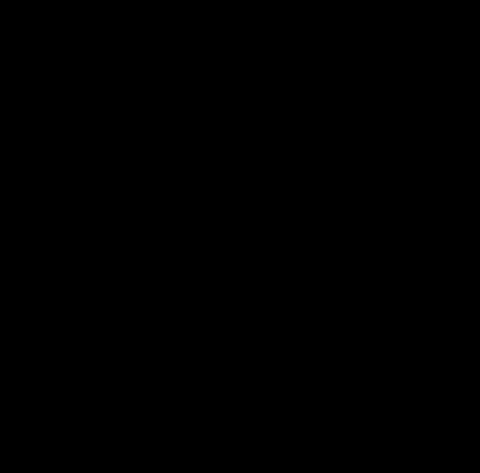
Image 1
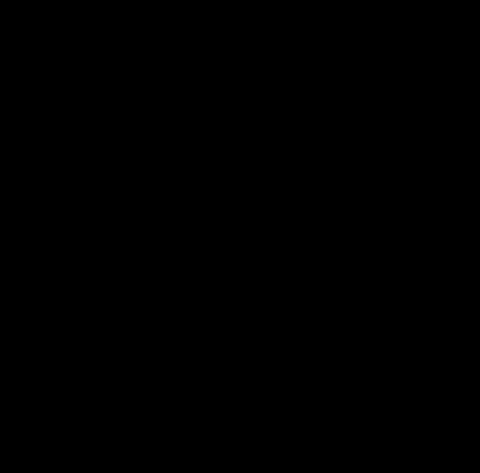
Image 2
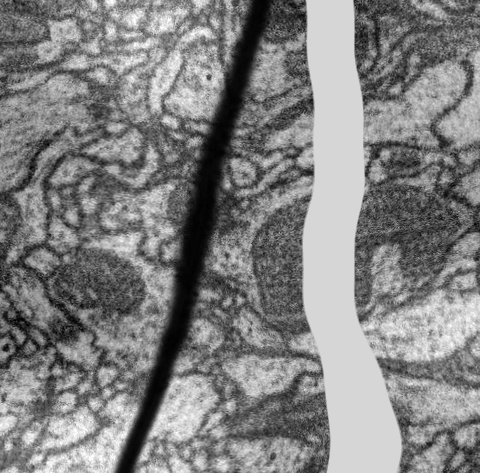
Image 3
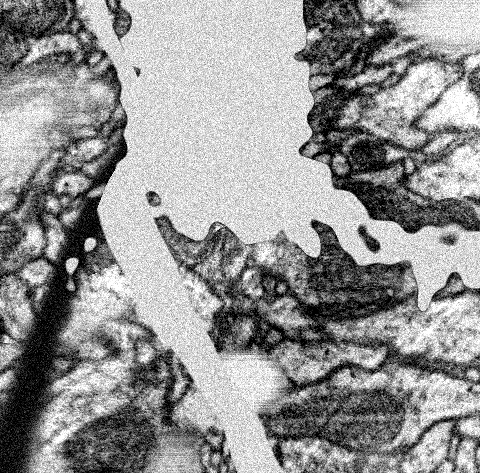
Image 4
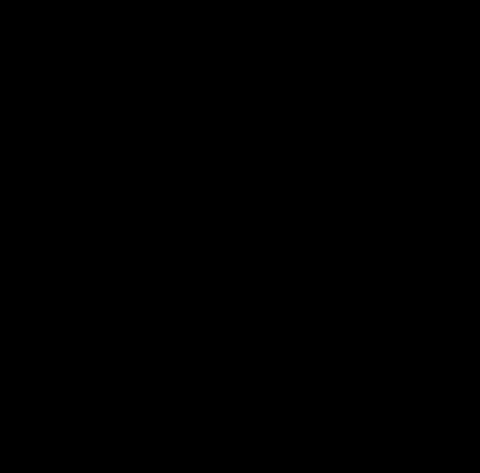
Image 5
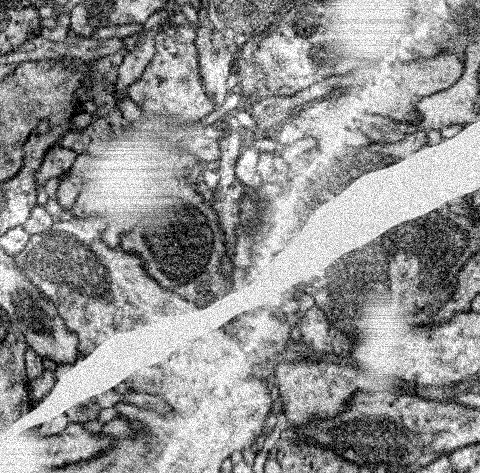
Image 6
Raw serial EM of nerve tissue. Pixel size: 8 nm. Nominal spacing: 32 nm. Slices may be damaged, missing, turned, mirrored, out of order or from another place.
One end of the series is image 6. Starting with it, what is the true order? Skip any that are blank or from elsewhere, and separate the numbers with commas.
6, 3, 4

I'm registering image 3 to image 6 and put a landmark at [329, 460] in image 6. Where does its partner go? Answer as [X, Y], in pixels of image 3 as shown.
[292, 442]

